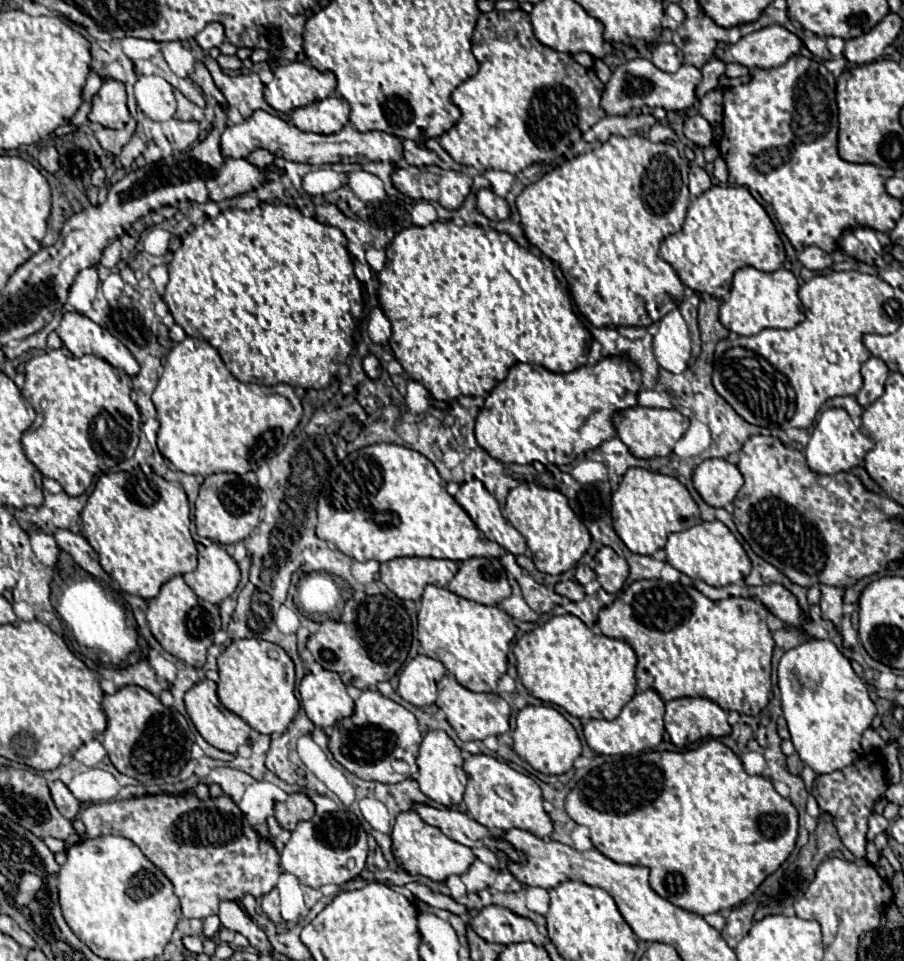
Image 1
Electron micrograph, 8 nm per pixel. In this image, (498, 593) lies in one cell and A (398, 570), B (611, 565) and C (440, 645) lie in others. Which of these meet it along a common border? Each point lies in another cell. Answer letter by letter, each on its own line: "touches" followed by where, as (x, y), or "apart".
A: touches (454, 574)
B: apart
C: touches (470, 599)

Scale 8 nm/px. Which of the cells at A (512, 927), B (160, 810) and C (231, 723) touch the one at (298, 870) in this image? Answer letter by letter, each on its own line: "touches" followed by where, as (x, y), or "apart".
A: apart
B: touches (279, 861)
C: apart

